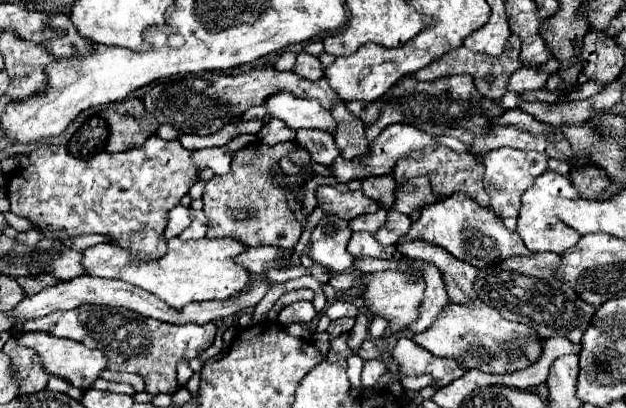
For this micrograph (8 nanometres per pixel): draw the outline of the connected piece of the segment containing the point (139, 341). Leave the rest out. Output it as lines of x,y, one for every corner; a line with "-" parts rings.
82,304
74,310
56,310
48,316
24,320
20,332
44,332
56,338
70,338
82,342
88,348
98,348
108,354
108,370
116,372
136,372
146,380
146,392
174,392
178,390
176,382
176,364
180,360
192,360
200,350
206,350
216,336
216,324
208,322
204,326
196,324
166,324
152,318
138,316
126,308
114,306
92,306

